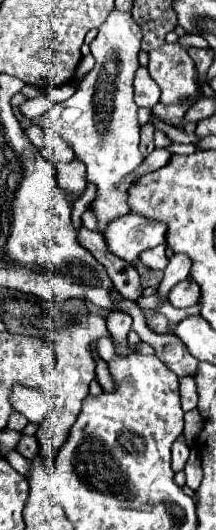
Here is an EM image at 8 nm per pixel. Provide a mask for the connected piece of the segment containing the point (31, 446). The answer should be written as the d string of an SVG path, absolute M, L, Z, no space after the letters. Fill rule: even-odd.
M22 435L20 443L16 445L18 453L22 453L26 459L34 459L38 455L38 439L36 435Z

